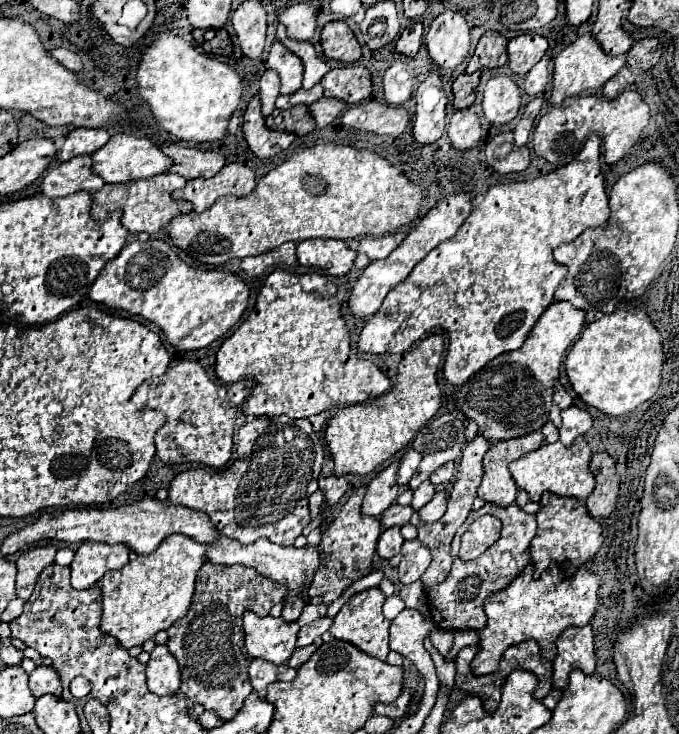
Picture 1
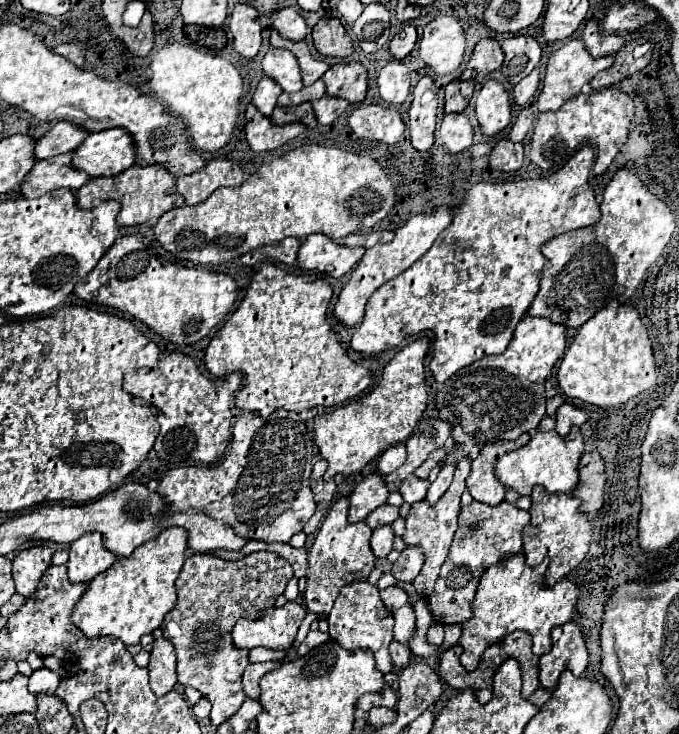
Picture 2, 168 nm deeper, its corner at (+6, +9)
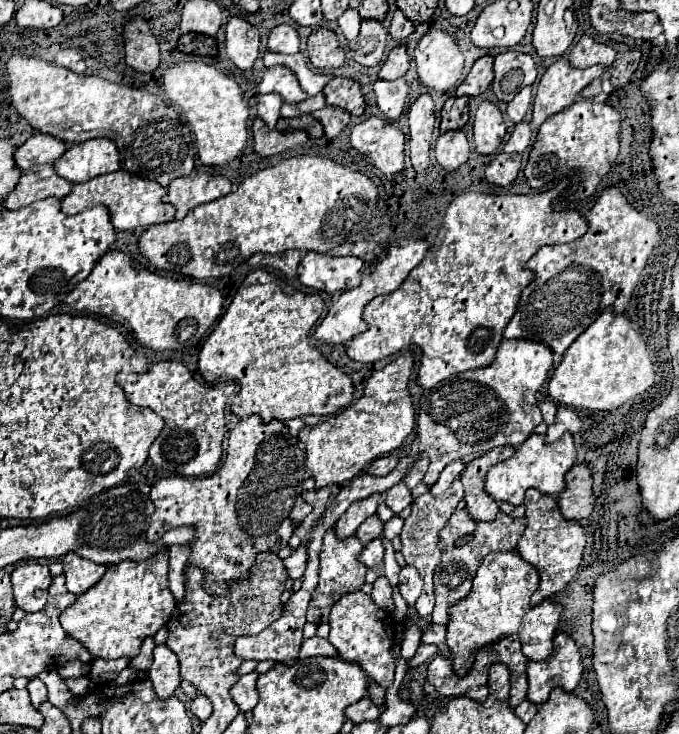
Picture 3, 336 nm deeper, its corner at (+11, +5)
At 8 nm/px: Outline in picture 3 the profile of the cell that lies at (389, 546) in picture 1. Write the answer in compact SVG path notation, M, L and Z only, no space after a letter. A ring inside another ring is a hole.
M374 539L370 541L368 545L364 545L362 553L360 553L360 563L364 563L366 567L378 567L384 559L384 547L382 547L382 541L380 539Z

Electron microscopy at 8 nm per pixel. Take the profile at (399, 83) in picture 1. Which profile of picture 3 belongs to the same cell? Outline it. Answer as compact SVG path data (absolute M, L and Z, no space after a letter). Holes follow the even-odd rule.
M378 79L374 83L374 93L376 93L376 103L380 107L380 111L396 121L404 109L406 109L406 95L408 95L408 85L404 79L396 79L396 81L382 81Z

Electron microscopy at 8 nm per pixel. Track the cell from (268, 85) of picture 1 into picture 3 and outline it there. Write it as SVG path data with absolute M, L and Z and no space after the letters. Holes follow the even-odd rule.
M268 93L268 95L260 95L258 97L258 117L268 125L268 127L276 127L278 119L280 119L280 107L284 105L284 101L280 99L280 95L276 93Z

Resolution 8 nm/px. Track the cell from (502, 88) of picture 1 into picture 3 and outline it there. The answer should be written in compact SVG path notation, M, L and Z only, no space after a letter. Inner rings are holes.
M484 101L478 111L476 111L476 121L474 121L474 145L480 155L490 155L498 151L500 143L506 137L506 125L502 119L500 109Z

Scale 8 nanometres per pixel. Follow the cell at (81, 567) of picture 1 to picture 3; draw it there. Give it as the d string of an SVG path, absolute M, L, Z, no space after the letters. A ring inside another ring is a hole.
M68 553L64 555L62 559L62 565L64 565L64 577L66 577L66 587L70 593L74 595L82 595L86 593L90 587L94 587L102 575L106 573L106 567L104 565L98 565L98 563L92 563L88 559L82 559L74 553Z

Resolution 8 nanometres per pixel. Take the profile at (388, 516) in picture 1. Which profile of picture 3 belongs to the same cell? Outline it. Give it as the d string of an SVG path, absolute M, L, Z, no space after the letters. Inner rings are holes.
M372 515L368 521L364 521L364 523L358 527L356 537L366 545L366 543L370 543L372 539L376 539L380 533L382 533L382 521L380 521L376 515Z

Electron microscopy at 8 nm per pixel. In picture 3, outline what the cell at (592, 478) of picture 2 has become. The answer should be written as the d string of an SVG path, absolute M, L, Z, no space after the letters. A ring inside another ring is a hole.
M574 465L566 475L566 489L558 495L558 507L566 519L586 519L592 513L592 475L586 465Z

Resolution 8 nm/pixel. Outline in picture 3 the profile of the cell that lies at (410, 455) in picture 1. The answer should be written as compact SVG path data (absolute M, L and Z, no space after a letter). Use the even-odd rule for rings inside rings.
M380 457L370 465L368 473L370 475L388 475L396 467L396 463L398 463L396 457Z

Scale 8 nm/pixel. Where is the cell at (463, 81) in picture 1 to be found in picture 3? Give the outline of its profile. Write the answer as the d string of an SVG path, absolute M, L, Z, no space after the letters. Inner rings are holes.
M450 97L442 109L440 133L462 129L468 123L468 97Z

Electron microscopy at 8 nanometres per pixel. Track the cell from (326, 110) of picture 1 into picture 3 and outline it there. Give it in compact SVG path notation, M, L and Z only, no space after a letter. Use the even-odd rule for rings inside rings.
M326 105L324 109L318 109L316 113L312 113L322 125L324 125L324 133L328 139L334 139L336 135L342 133L342 129L350 123L350 113L344 109L336 109L332 105Z

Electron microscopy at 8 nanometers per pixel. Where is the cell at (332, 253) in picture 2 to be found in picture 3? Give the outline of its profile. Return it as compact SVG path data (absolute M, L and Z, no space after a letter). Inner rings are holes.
M308 251L298 267L298 279L302 285L316 291L336 293L360 285L362 259L358 257L332 257Z

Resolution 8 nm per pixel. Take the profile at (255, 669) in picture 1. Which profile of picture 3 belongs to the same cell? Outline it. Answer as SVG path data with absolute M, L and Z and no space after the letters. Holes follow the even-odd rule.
M252 671L248 675L242 675L230 689L230 695L234 699L234 703L240 707L240 711L252 711L258 703L258 691L256 691L256 679L258 673Z

